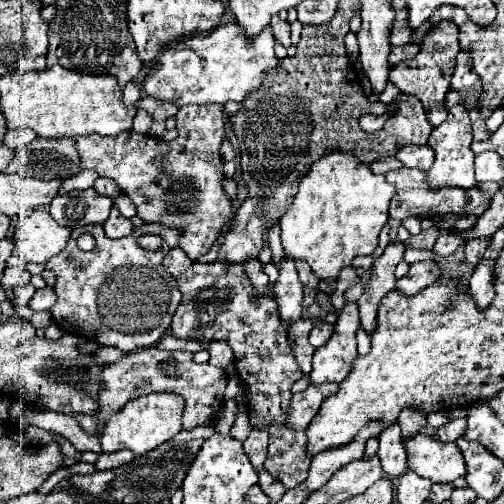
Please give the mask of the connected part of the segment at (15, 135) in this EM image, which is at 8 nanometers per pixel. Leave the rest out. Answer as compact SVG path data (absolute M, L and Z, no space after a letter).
M15 129L13 133L7 133L5 135L5 145L11 149L11 151L17 151L19 147L23 147L23 145L27 145L29 141L33 139L33 131L19 131L19 129Z

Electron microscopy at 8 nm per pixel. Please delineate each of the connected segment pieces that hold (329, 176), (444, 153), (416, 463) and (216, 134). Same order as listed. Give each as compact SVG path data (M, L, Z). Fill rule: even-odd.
M329 153L321 161L313 163L309 173L301 179L299 191L289 207L289 213L281 217L281 243L285 253L293 261L309 263L311 271L319 279L337 279L343 267L349 267L357 255L371 255L379 243L379 233L387 223L389 203L395 195L395 187L385 181L383 175L373 175L369 167L359 163L351 153Z
M451 91L447 93L445 99L445 107L449 111L447 119L433 129L433 133L429 135L429 147L435 151L435 161L431 165L431 169L427 171L427 183L433 189L451 185L451 187L461 187L461 189L471 189L475 187L475 175L473 175L473 157L475 153L471 151L471 123L469 123L469 115L463 109L463 101L459 97L459 93Z
M419 433L413 441L405 441L405 447L409 469L433 483L453 483L467 473L463 455L455 443L441 443L435 437Z
M187 105L177 111L179 135L169 143L135 131L125 131L115 137L101 137L97 133L75 137L81 169L91 169L101 177L113 179L131 197L137 215L147 223L155 221L163 227L177 229L181 233L179 247L189 259L197 261L211 249L223 225L233 215L231 201L223 189L223 159L219 153L227 137L225 119L227 113L221 105ZM187 201L193 207L183 207ZM171 203L177 207L171 207Z

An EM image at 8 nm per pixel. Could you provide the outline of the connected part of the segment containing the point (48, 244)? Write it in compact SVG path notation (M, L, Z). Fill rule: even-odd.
M35 211L17 225L13 255L29 263L47 263L65 247L69 235L71 229L61 227L47 211Z

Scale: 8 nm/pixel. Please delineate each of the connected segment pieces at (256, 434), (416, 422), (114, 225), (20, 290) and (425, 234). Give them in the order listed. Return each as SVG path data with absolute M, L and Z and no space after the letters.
M253 429L249 433L249 437L243 441L243 449L245 449L245 453L247 453L247 457L255 469L263 467L265 453L267 453L267 433Z
M405 409L405 413L401 413L397 423L401 427L403 439L409 439L409 437L415 437L421 427L425 427L425 415L423 413L413 413L413 409Z
M113 207L109 219L103 223L103 229L105 229L105 233L107 233L111 239L121 239L121 237L127 237L127 235L133 231L133 223L131 223L129 219L125 219L125 217Z
M31 283L17 287L15 289L15 305L29 305L29 299L33 297L33 293L35 293L35 287Z
M429 227L427 231L421 231L419 235L413 235L405 241L407 247L413 247L413 249L433 249L435 241L439 237L439 229L437 227Z

